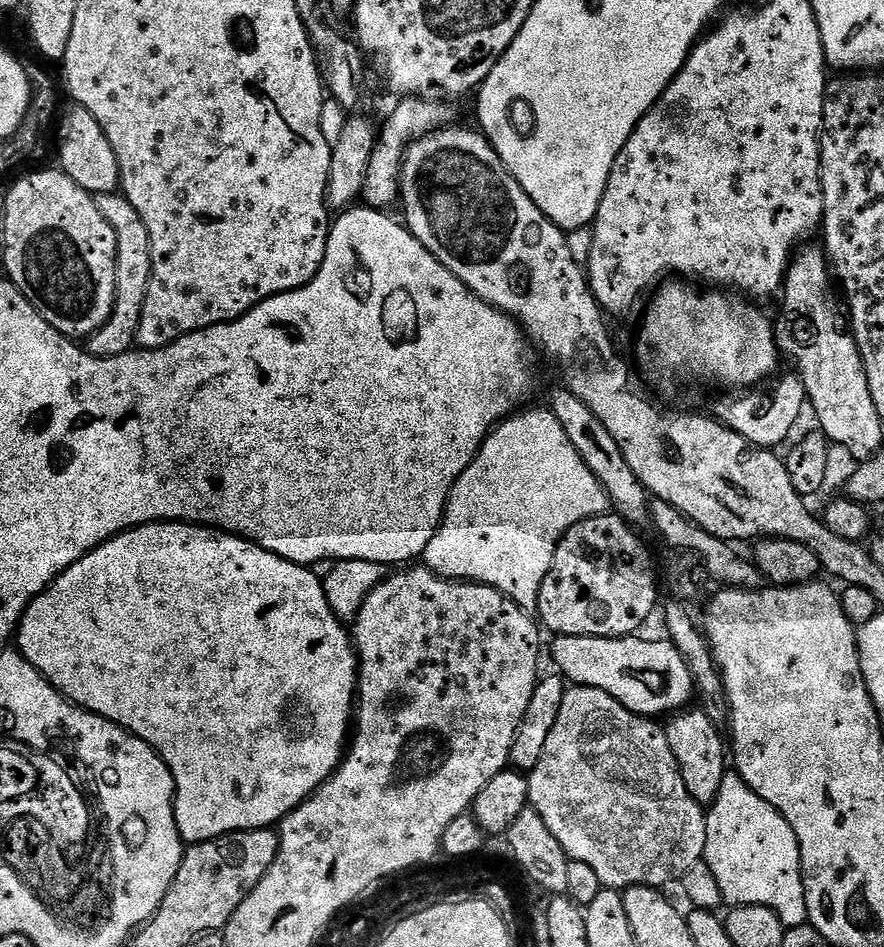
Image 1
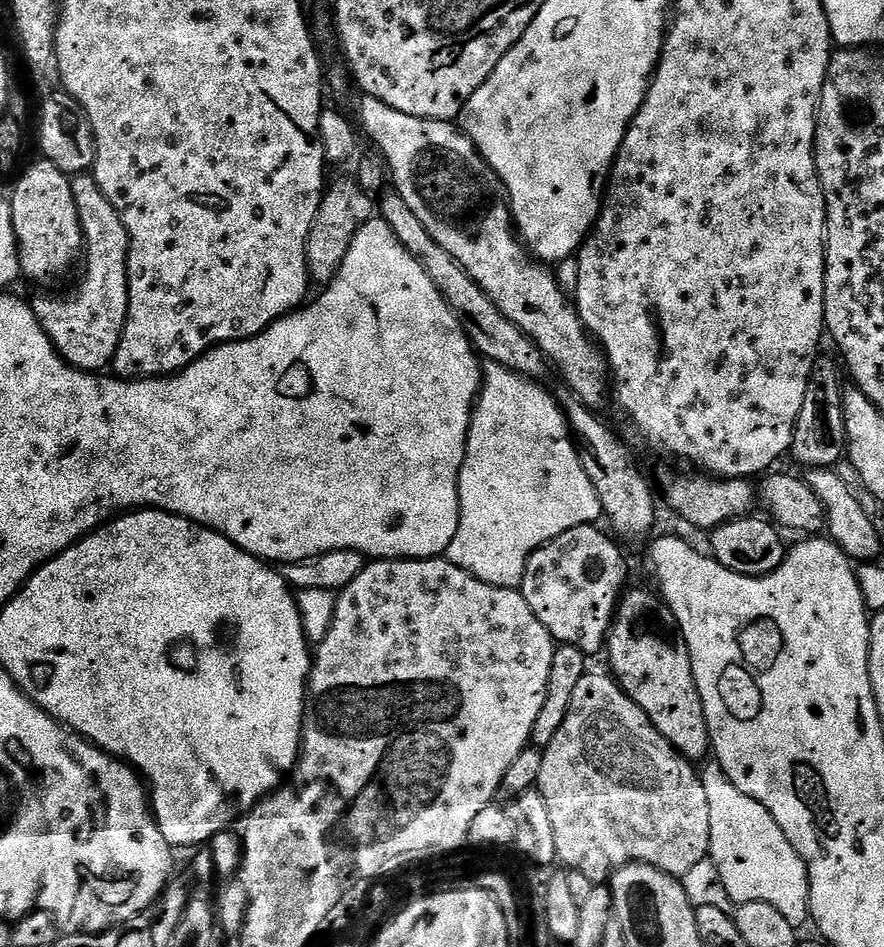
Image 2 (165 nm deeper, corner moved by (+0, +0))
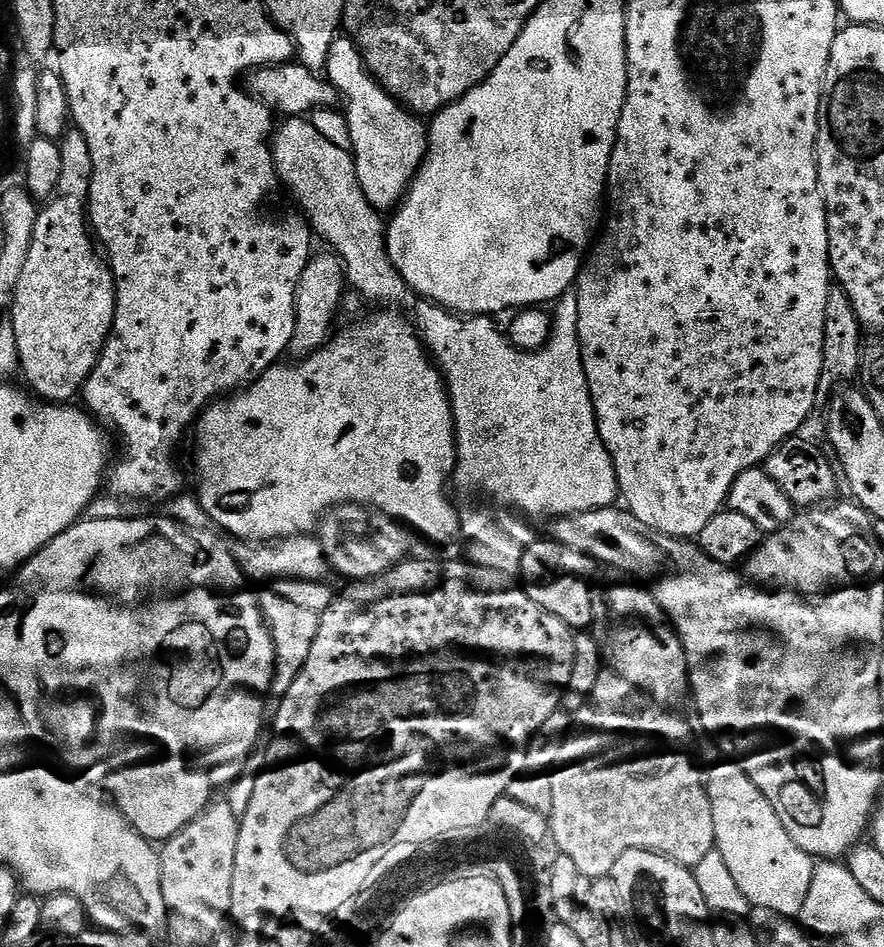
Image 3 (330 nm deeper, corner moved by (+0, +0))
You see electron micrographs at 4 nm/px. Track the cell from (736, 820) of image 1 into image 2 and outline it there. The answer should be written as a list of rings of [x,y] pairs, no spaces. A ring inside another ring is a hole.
[[[705,763],[702,768],[702,779],[706,786],[706,803],[710,805],[708,855],[714,862],[714,866],[718,868],[722,884],[734,904],[739,906],[746,902],[766,902],[766,906],[774,906],[774,910],[778,910],[778,914],[782,914],[782,918],[786,918],[786,922],[790,922],[792,928],[803,929],[803,924],[807,925],[810,920],[808,910],[810,886],[806,862],[794,850],[794,846],[790,846],[786,834],[782,834],[778,822],[774,822],[770,810],[766,810],[762,802],[742,794],[742,790],[738,790],[738,786],[730,782],[730,778],[720,769],[719,764]]]

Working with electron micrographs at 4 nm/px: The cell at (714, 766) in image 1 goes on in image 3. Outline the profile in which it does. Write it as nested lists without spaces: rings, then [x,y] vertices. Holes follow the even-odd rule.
[[[612,580],[609,584],[597,587],[592,594],[592,627],[591,635],[596,637],[600,653],[604,655],[605,665],[611,671],[616,672],[630,686],[642,690],[655,704],[665,706],[680,706],[690,692],[688,683],[688,663],[680,636],[676,633],[667,614],[660,609],[658,602],[652,596],[647,587],[636,582],[624,580]]]

